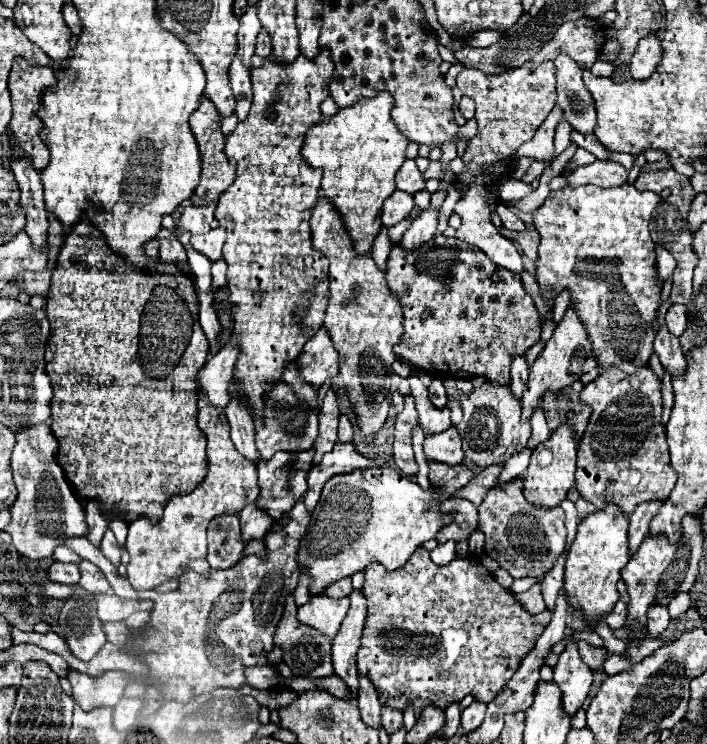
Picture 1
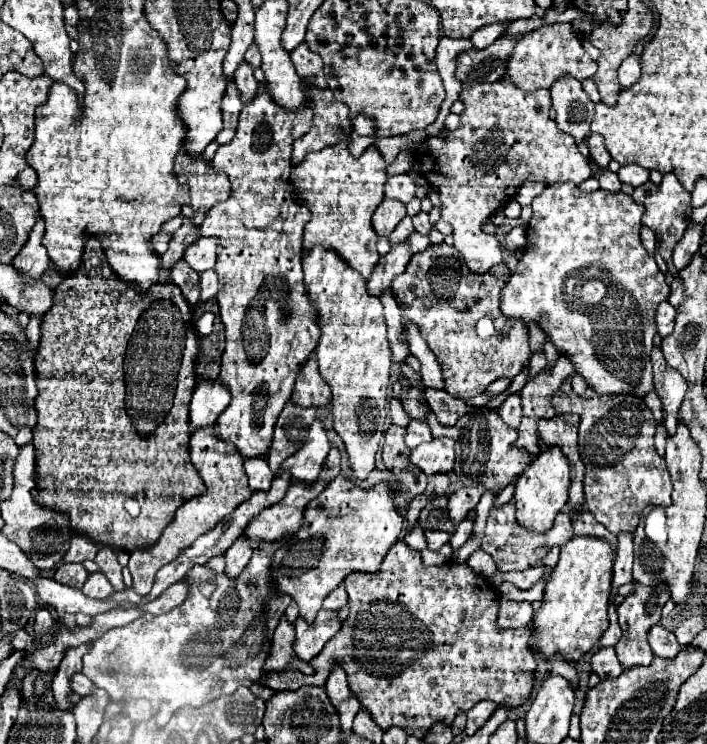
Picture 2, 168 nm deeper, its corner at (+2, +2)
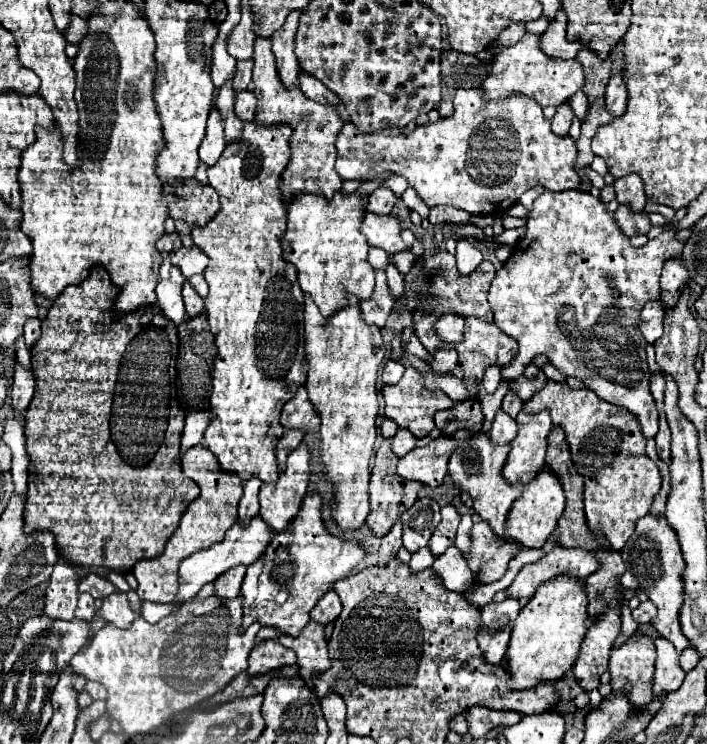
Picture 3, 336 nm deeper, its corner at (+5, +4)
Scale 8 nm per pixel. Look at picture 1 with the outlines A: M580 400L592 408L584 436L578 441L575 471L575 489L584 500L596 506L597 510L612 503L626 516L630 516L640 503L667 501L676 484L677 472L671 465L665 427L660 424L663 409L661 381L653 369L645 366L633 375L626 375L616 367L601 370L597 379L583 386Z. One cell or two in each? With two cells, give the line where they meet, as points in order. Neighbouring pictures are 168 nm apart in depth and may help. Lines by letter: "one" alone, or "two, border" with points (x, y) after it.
A: one

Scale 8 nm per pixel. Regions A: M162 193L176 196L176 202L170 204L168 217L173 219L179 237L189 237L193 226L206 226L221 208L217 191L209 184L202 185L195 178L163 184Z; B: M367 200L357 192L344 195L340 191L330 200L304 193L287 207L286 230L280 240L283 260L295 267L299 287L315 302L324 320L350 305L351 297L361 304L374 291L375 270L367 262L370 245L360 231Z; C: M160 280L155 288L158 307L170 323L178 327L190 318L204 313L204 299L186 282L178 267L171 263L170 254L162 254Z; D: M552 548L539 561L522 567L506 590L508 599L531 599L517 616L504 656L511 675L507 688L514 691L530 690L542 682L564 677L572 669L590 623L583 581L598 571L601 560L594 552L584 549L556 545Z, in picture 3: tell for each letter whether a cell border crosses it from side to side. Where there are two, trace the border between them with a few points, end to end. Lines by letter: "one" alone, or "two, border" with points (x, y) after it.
A: one
B: one
C: two, border (185, 281), (181, 295), (185, 313), (189, 318)
D: two, border (582, 581), (575, 576), (559, 574), (555, 578), (544, 582), (530, 598)

